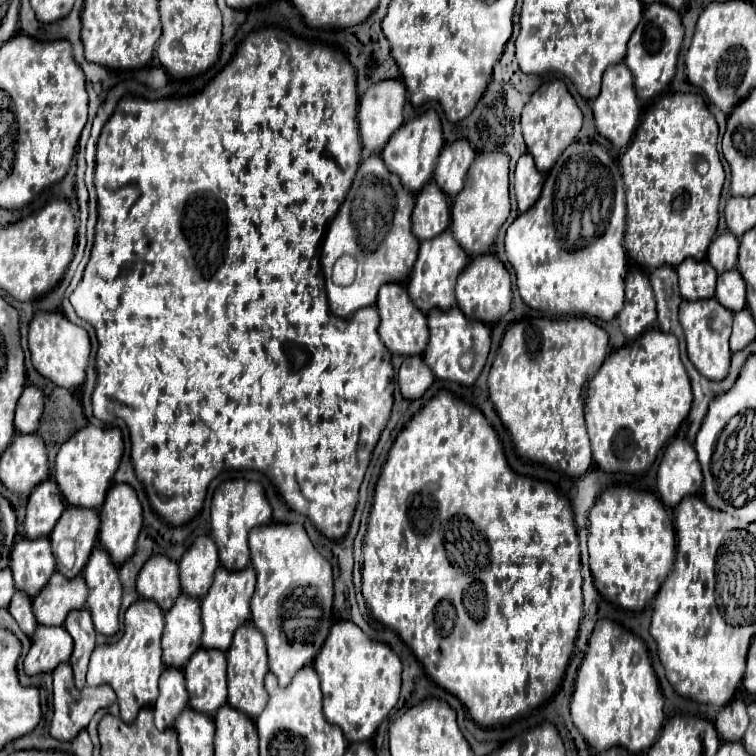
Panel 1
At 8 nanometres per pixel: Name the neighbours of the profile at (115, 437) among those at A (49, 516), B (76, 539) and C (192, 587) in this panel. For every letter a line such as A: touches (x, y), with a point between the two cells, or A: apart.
A: touches (59, 490)
B: touches (82, 507)
C: apart

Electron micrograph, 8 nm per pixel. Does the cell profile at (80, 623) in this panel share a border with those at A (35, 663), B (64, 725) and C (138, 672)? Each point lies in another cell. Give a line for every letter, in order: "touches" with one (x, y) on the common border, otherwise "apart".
A: touches (72, 642)
B: touches (74, 678)
C: touches (87, 666)

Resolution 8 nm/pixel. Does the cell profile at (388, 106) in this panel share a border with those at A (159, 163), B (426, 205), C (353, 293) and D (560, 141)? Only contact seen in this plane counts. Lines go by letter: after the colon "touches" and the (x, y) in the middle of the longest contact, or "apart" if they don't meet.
A: touches (358, 125)
B: apart
C: touches (371, 154)
D: apart

